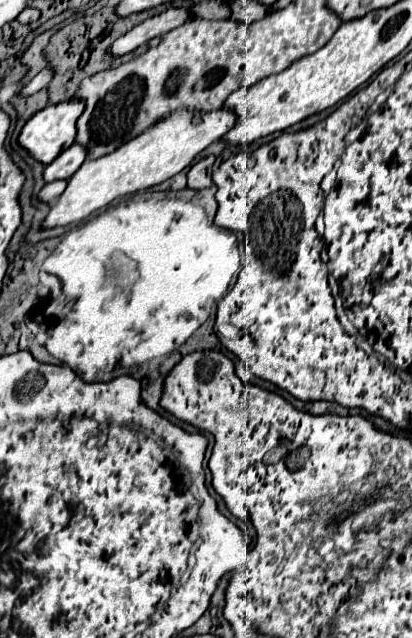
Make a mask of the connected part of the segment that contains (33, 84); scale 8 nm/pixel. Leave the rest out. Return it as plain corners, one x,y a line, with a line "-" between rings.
42,69
42,71
40,71
28,85
24,85
24,87
20,89
20,95
22,95
22,97
26,97
26,95
34,95
36,91
40,91
40,89
46,87
48,79
52,79
52,71

